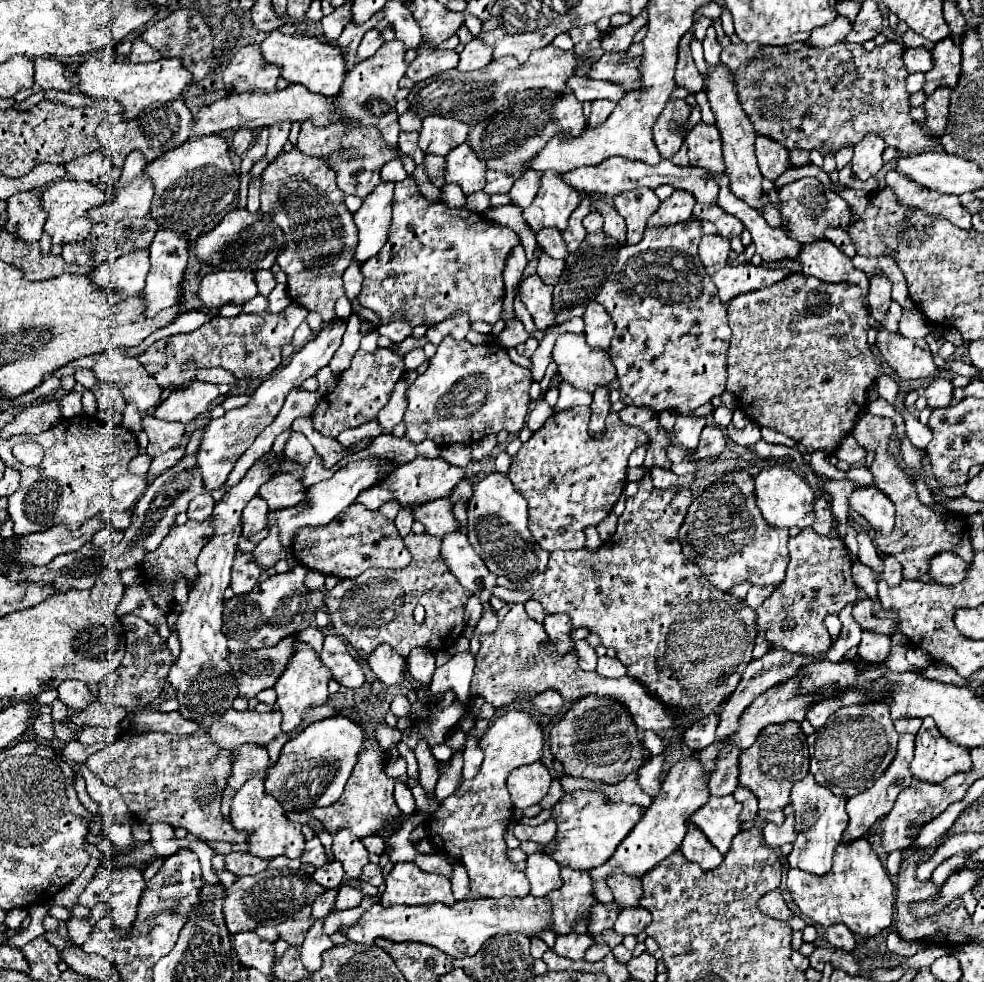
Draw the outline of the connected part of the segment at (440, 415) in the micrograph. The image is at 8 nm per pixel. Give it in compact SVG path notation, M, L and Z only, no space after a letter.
M444 339L438 345L438 351L434 357L428 361L428 369L416 377L412 387L406 391L406 413L404 413L404 423L406 423L406 439L412 443L422 443L424 439L434 441L438 447L452 445L452 443L464 443L464 445L476 445L482 437L490 433L498 433L506 429L508 433L518 433L524 423L526 415L530 409L530 383L532 375L528 369L516 365L508 351L498 345L498 343L484 343L484 345L472 345L466 339L454 341L454 339Z

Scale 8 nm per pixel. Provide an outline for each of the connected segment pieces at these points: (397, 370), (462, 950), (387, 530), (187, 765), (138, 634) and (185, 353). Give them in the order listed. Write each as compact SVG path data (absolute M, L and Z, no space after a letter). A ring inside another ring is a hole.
M360 349L352 359L350 367L340 375L334 391L328 393L312 413L314 429L318 429L326 437L336 439L340 431L376 419L378 411L388 403L388 397L404 371L406 367L402 357L392 353L390 349L376 349L372 353Z
M500 897L500 899L466 899L454 903L454 907L446 907L444 903L432 903L422 907L382 907L372 905L364 915L356 921L356 925L342 927L340 933L354 943L372 945L374 939L384 937L390 941L418 941L426 945L434 945L446 955L454 959L462 959L474 955L482 943L492 935L506 935L506 933L522 933L526 937L536 937L542 931L552 931L552 917L550 917L550 899L548 897Z
M352 503L326 527L302 527L302 531L296 535L292 557L308 569L316 569L324 575L334 575L340 579L356 577L370 567L402 569L412 559L394 523L380 515L380 511L368 511L360 503Z
M124 731L114 743L92 753L86 765L100 775L108 787L120 791L130 813L148 825L168 823L174 829L184 827L204 843L226 841L244 843L248 831L238 831L220 815L222 787L230 775L232 751L214 747L202 733L174 735L158 731Z
M128 613L120 621L126 631L126 655L120 667L98 683L98 689L100 689L100 701L106 707L112 707L114 703L122 705L126 711L134 711L136 707L142 707L148 701L152 701L162 691L164 679L168 677L168 671L172 667L172 655L168 645L162 643L162 639L158 637L156 629L148 625L144 619L136 617L134 613Z
M290 303L280 313L240 313L234 319L224 319L216 315L195 331L176 333L156 341L138 357L138 361L146 367L146 371L156 379L162 389L172 383L178 389L188 387L196 381L196 369L202 367L222 367L230 371L236 379L256 379L272 373L280 365L280 349L290 343L296 327L306 319L306 315L308 311L304 307L298 307L296 303ZM188 359L194 359L194 365L186 373L180 373L180 367Z

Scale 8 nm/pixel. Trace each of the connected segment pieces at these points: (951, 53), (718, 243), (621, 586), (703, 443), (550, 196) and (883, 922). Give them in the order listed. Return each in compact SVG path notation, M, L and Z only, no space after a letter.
M950 37L938 41L932 47L932 59L934 59L934 67L926 73L926 83L924 83L924 95L928 97L934 89L948 85L954 87L958 83L958 75L960 75L960 47L956 47L952 43Z
M704 235L700 241L700 261L704 263L706 271L714 275L714 271L726 265L730 253L730 241L720 235Z
M646 473L640 481L638 481L640 489L636 495L626 499L626 509L618 519L618 529L616 533L600 545L600 549L590 551L590 549L578 549L578 551L554 551L550 553L550 561L546 571L538 573L532 579L526 581L512 581L514 589L520 593L532 593L532 599L536 599L538 603L542 603L546 613L566 613L572 621L572 627L586 627L590 633L600 637L600 643L604 647L614 647L618 659L626 665L628 675L642 681L650 693L654 691L654 695L658 699L662 699L666 705L674 705L674 707L682 707L682 709L692 709L692 707L702 707L702 711L706 711L706 715L710 715L710 707L718 707L718 703L722 703L722 699L730 697L736 689L736 685L742 679L742 673L746 669L746 665L752 661L752 647L754 647L754 639L756 639L756 629L754 629L754 611L750 607L746 607L746 603L742 599L732 597L730 593L722 593L718 591L710 581L700 579L700 571L698 567L694 567L694 563L690 563L684 555L682 555L682 547L678 543L678 527L682 525L682 519L686 515L686 507L692 503L692 493L690 489L656 489L652 485L650 473Z
M714 425L704 427L700 435L700 445L696 449L698 459L708 459L708 457L718 457L726 447L726 433Z
M546 171L540 179L540 189L534 201L524 209L524 221L534 233L544 227L566 229L568 217L574 211L574 205L580 203L580 191L566 185L560 173Z
M866 837L840 843L834 853L832 869L826 875L818 877L808 871L788 869L786 887L800 911L822 927L844 923L856 935L874 937L888 929L894 919L894 883Z

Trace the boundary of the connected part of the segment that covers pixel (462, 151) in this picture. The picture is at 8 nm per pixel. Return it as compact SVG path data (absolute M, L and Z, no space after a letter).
M466 143L454 147L444 159L446 159L446 167L444 167L446 183L460 185L466 195L476 193L484 187L486 165L478 161L478 157L470 151Z

